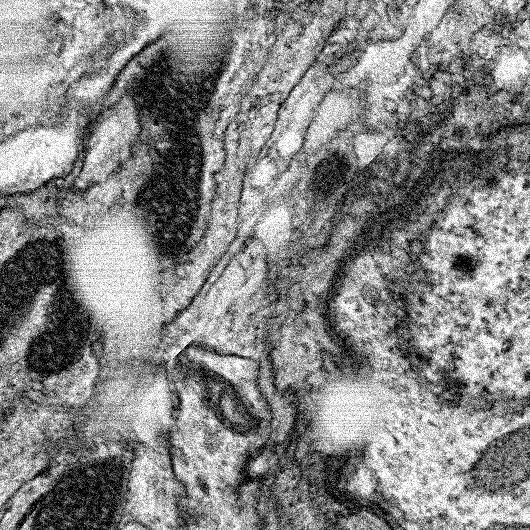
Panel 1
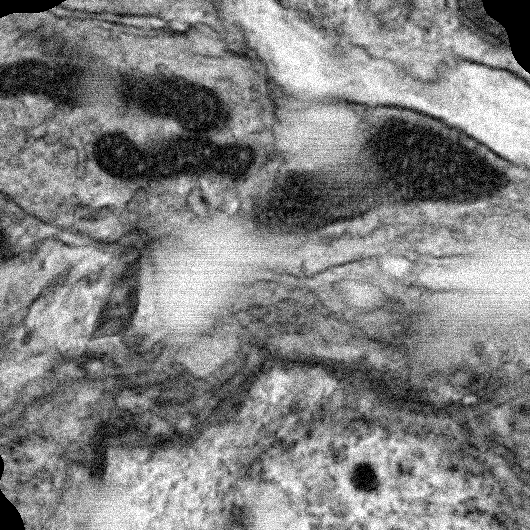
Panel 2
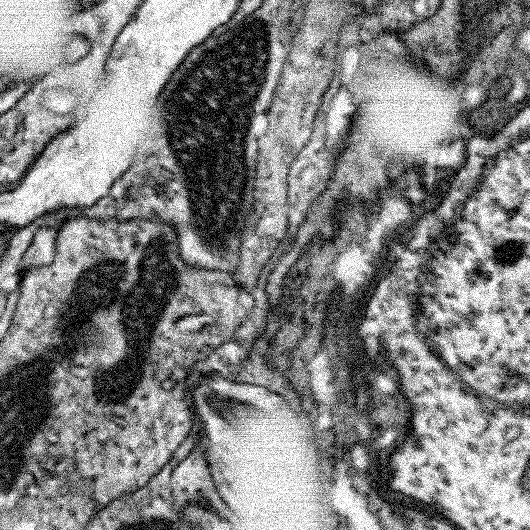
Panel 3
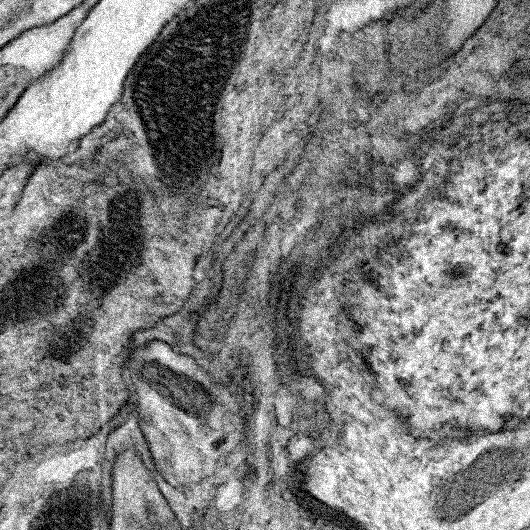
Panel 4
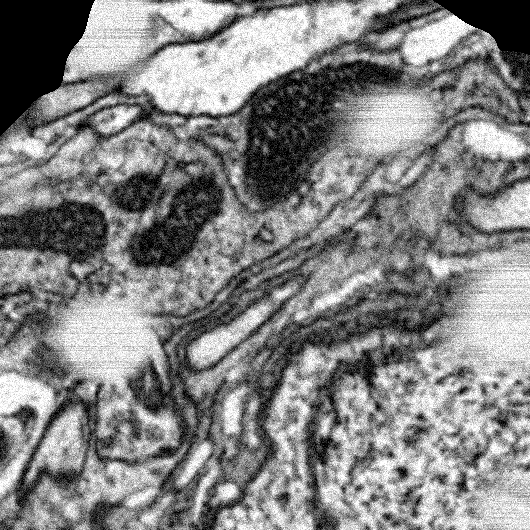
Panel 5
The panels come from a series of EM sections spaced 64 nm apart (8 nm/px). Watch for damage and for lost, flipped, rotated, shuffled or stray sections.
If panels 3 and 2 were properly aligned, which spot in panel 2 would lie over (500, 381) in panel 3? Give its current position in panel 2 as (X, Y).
(240, 509)

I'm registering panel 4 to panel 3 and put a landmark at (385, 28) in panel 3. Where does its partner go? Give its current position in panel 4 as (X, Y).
(367, 17)

